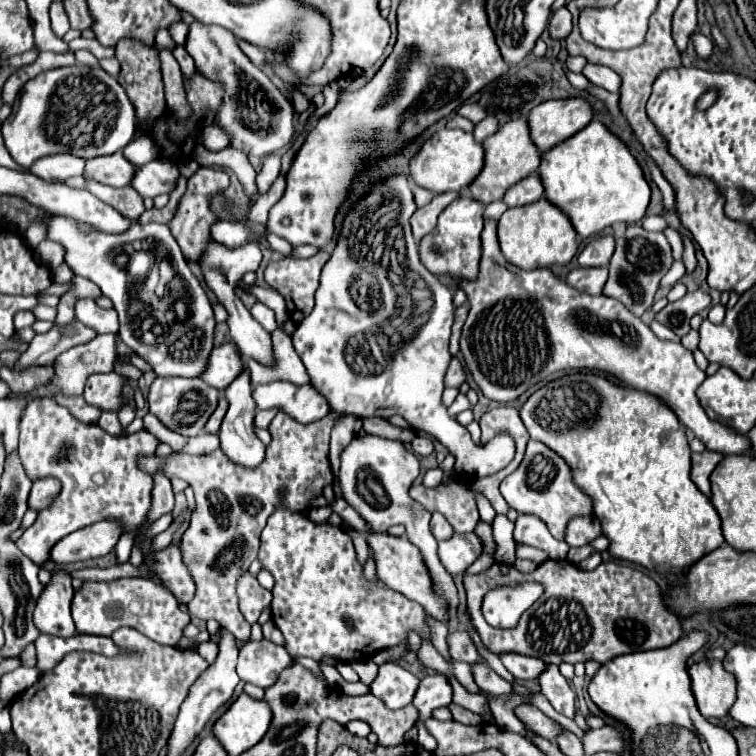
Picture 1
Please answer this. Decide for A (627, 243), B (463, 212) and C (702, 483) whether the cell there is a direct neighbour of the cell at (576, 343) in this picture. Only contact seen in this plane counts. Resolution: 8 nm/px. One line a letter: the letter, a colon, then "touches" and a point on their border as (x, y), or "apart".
A: touches (618, 300)
B: touches (479, 259)
C: touches (716, 450)

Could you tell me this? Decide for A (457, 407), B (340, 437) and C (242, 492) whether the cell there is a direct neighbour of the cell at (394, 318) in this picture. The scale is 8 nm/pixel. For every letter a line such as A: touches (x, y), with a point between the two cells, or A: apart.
A: touches (449, 414)
B: touches (354, 415)
C: touches (337, 412)

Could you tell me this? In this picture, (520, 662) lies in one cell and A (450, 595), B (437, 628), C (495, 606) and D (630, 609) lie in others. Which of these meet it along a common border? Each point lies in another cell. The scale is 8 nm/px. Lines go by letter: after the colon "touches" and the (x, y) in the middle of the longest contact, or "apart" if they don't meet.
A: apart
B: apart
C: apart
D: touches (525, 655)

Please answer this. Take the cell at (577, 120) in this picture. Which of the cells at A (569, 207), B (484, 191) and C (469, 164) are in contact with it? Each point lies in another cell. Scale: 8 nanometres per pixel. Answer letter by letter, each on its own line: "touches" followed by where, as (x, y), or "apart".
A: touches (569, 137)
B: touches (530, 137)
C: apart

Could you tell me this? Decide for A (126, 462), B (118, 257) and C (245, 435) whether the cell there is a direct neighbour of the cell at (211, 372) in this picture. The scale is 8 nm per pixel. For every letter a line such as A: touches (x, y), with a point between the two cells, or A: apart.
A: apart
B: touches (206, 362)
C: touches (232, 380)

